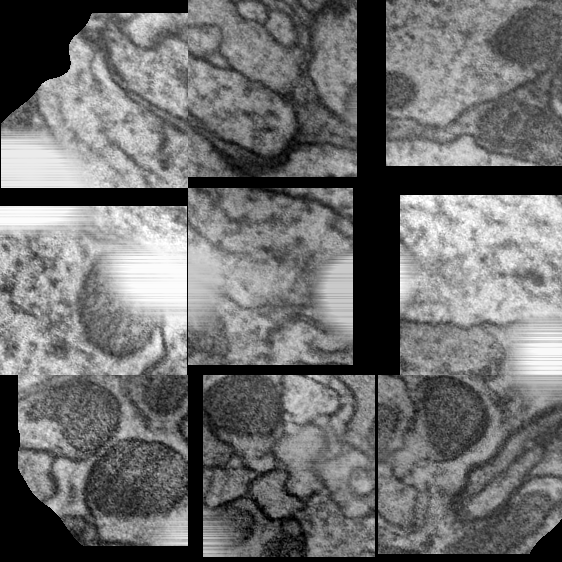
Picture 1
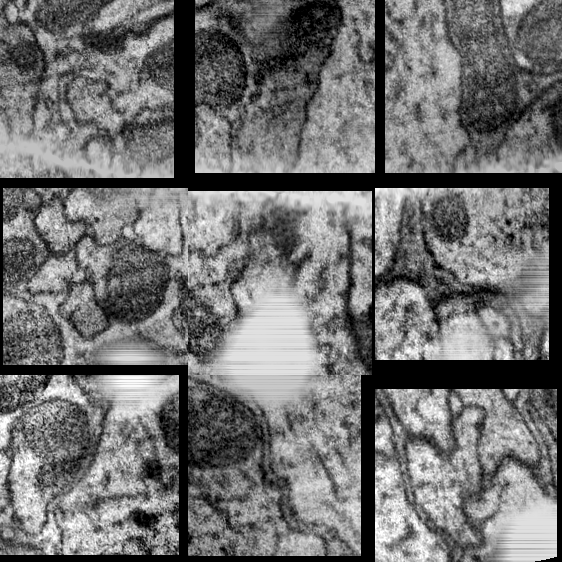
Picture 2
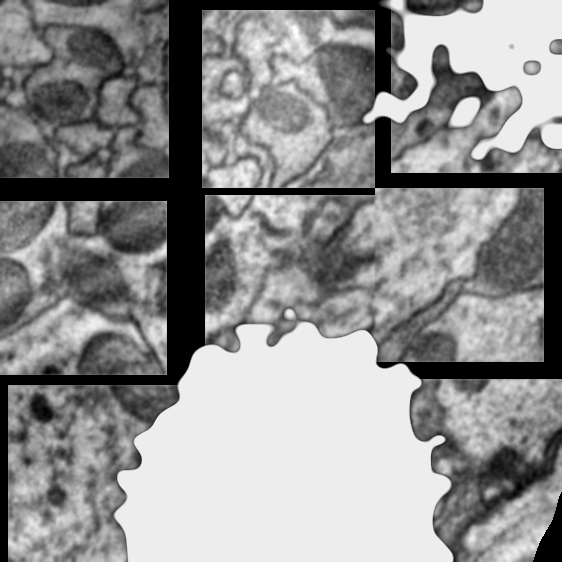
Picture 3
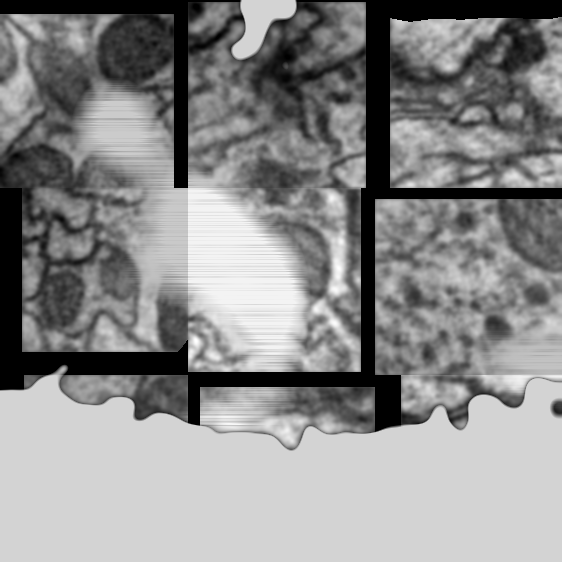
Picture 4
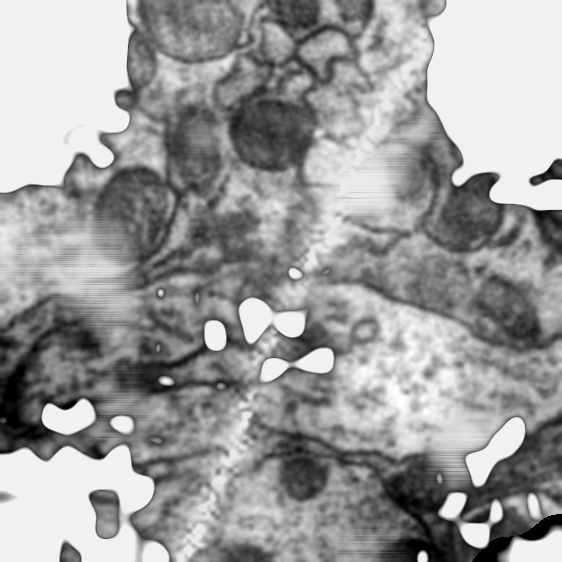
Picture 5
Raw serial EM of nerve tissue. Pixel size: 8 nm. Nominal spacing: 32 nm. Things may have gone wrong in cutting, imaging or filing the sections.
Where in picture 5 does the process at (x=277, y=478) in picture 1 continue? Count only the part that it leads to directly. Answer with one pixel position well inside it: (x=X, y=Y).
(x=316, y=52)

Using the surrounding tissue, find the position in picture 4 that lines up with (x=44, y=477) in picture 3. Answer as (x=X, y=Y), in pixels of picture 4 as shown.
(x=430, y=313)

